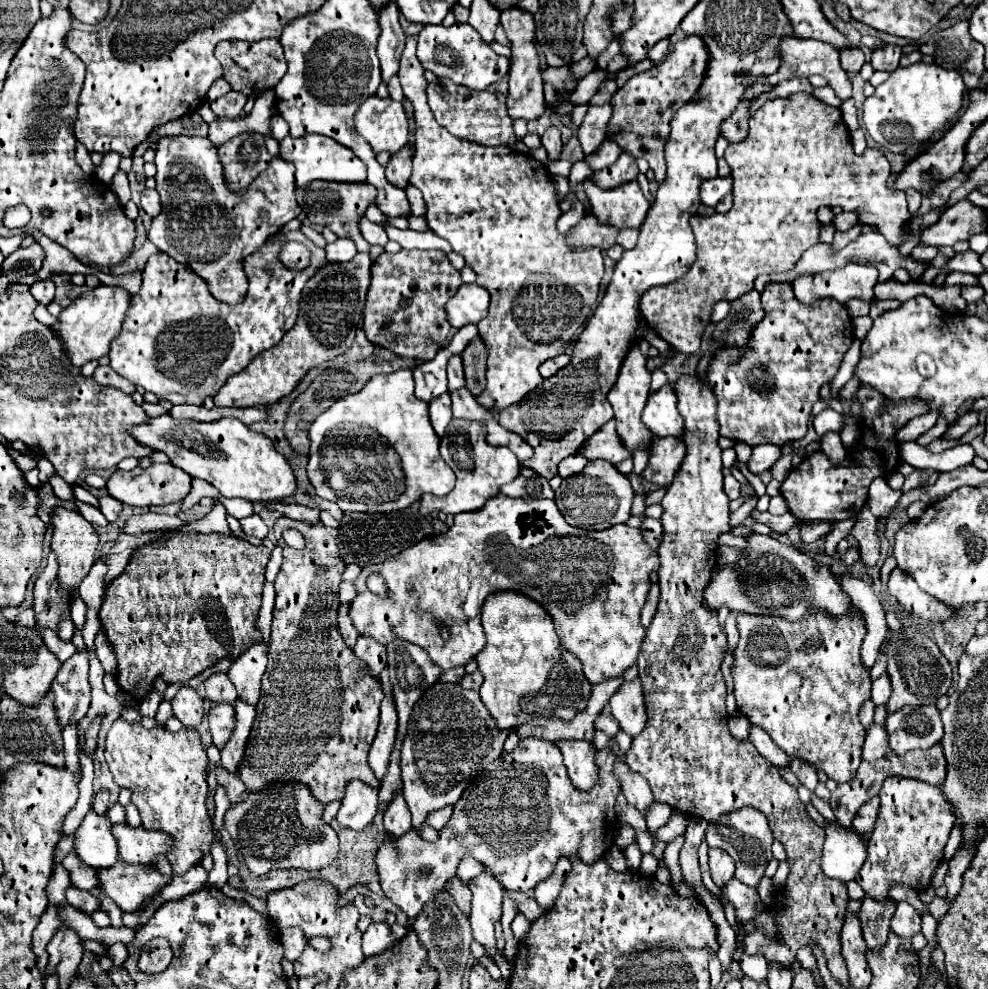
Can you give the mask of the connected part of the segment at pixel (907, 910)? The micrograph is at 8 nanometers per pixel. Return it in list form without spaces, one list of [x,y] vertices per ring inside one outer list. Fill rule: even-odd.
[[[898,903],[896,913],[892,917],[892,923],[890,923],[890,929],[898,937],[912,939],[916,933],[920,933],[920,915],[918,915],[918,911],[908,903]]]

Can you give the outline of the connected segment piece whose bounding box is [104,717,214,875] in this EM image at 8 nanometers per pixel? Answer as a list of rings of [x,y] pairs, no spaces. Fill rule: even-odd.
[[[118,717],[108,735],[106,735],[106,763],[114,775],[114,781],[120,787],[128,787],[132,795],[132,803],[138,807],[142,825],[146,829],[158,829],[166,831],[168,835],[174,837],[174,849],[168,855],[168,861],[174,869],[174,875],[184,875],[192,865],[200,863],[200,859],[210,853],[210,843],[212,843],[212,823],[206,813],[206,751],[202,749],[200,735],[194,729],[180,729],[178,733],[170,733],[164,727],[152,727],[146,729],[140,723],[128,723],[122,717]]]

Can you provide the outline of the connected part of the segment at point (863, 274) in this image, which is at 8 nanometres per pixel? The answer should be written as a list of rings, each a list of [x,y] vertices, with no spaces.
[[[848,263],[836,271],[798,277],[792,285],[796,299],[804,305],[816,305],[816,301],[822,301],[824,297],[832,297],[842,305],[850,299],[872,301],[876,271],[860,263]]]

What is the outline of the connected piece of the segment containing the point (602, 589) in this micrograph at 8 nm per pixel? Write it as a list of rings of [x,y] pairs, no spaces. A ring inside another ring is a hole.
[[[498,493],[486,501],[484,509],[456,515],[454,525],[446,533],[426,537],[404,549],[404,553],[390,557],[390,561],[364,567],[354,581],[356,597],[350,601],[350,613],[360,635],[372,637],[382,645],[394,637],[406,639],[420,645],[442,669],[450,669],[474,659],[484,647],[486,637],[480,625],[484,599],[492,591],[518,591],[538,601],[550,613],[562,647],[582,661],[586,679],[596,685],[620,677],[624,669],[636,663],[640,643],[646,635],[646,627],[640,623],[640,611],[650,589],[650,573],[658,565],[658,553],[644,543],[640,529],[628,525],[614,525],[604,531],[576,529],[564,521],[556,503],[550,499],[524,503]],[[370,573],[382,573],[388,585],[388,597],[378,597],[368,591],[366,579]]]

